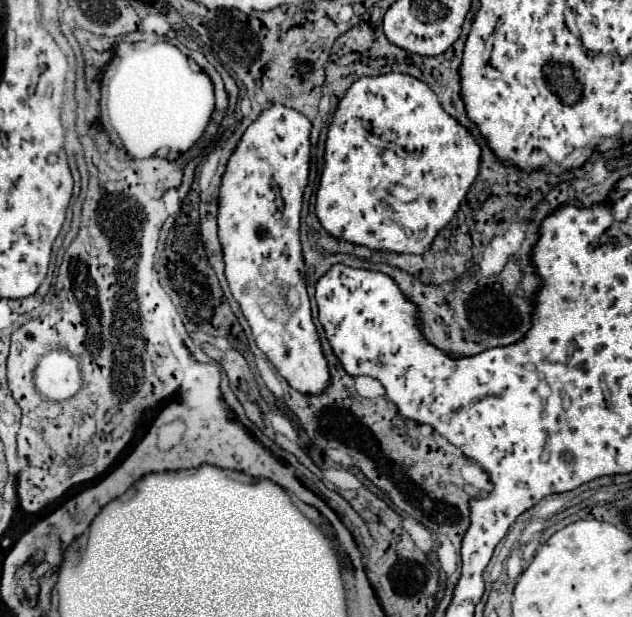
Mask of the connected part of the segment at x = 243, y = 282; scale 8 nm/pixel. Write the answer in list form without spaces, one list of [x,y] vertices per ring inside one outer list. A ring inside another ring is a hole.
[[[272,104],[246,128],[226,164],[226,172],[222,174],[218,196],[218,238],[224,252],[224,274],[230,292],[240,304],[240,310],[252,328],[256,346],[270,358],[270,362],[292,388],[304,394],[320,394],[330,384],[330,372],[320,348],[316,326],[310,316],[310,300],[302,276],[304,258],[300,246],[300,206],[310,172],[310,128],[312,124],[306,116],[282,104]],[[276,282],[278,300],[274,302],[272,296],[264,296],[264,290]],[[288,292],[298,292],[298,306],[294,306],[290,314]]]

